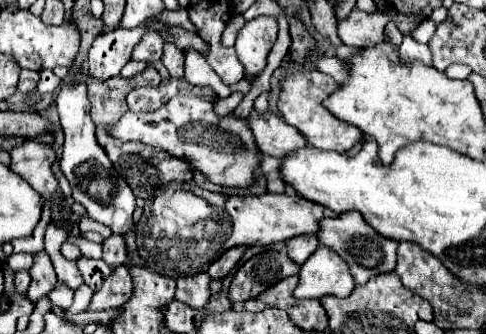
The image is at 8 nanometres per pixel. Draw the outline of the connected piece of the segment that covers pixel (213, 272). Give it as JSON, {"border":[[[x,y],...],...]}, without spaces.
{"border":[[[245,247],[227,249],[227,253],[223,253],[217,261],[211,263],[211,267],[209,267],[207,273],[209,273],[213,279],[225,279],[225,275],[239,263],[239,259],[243,257],[243,253],[245,253]]]}

